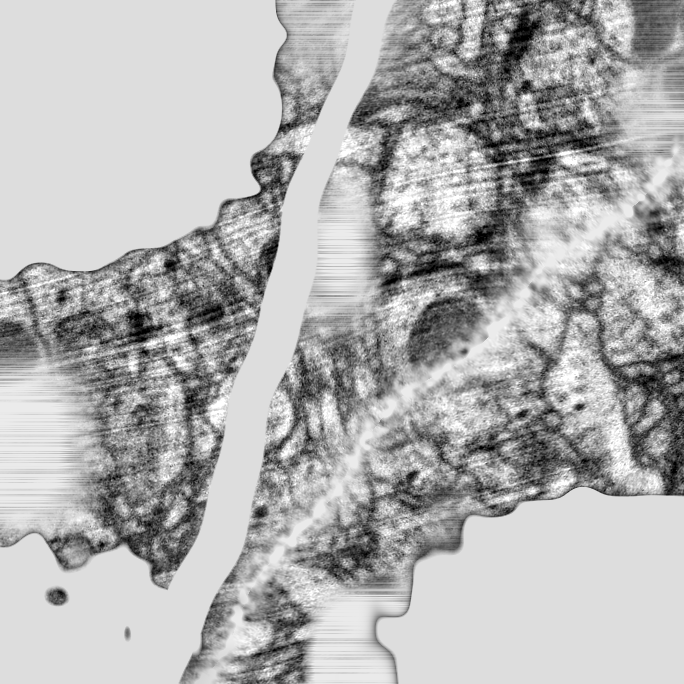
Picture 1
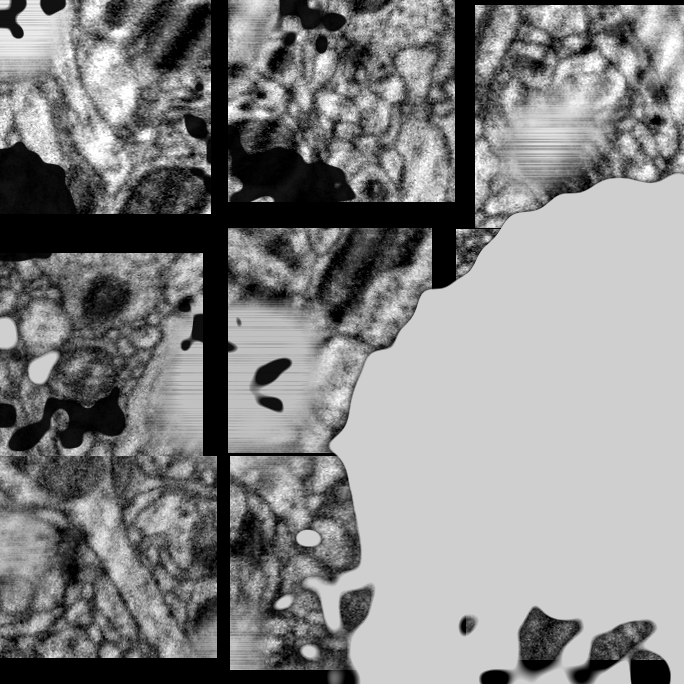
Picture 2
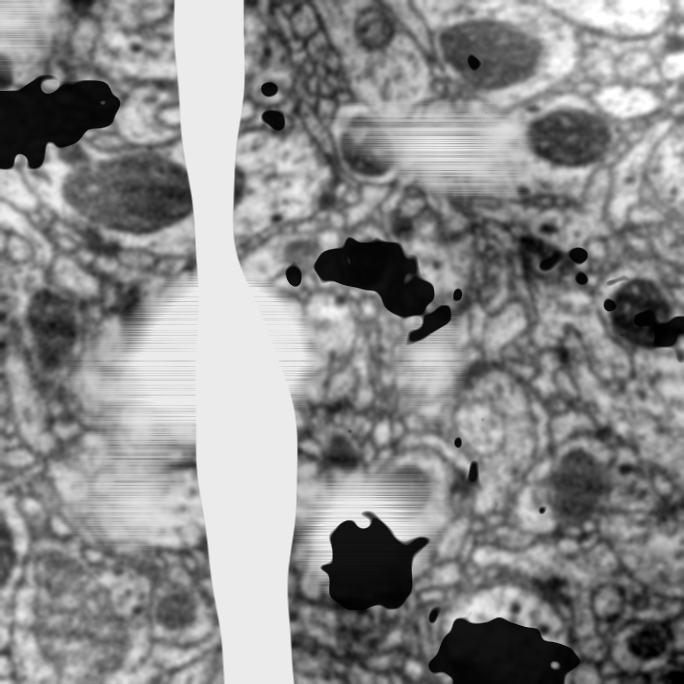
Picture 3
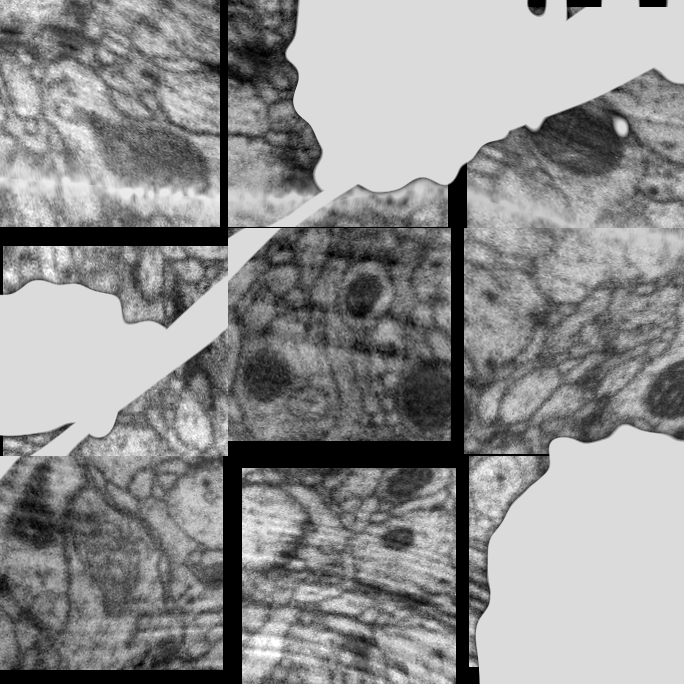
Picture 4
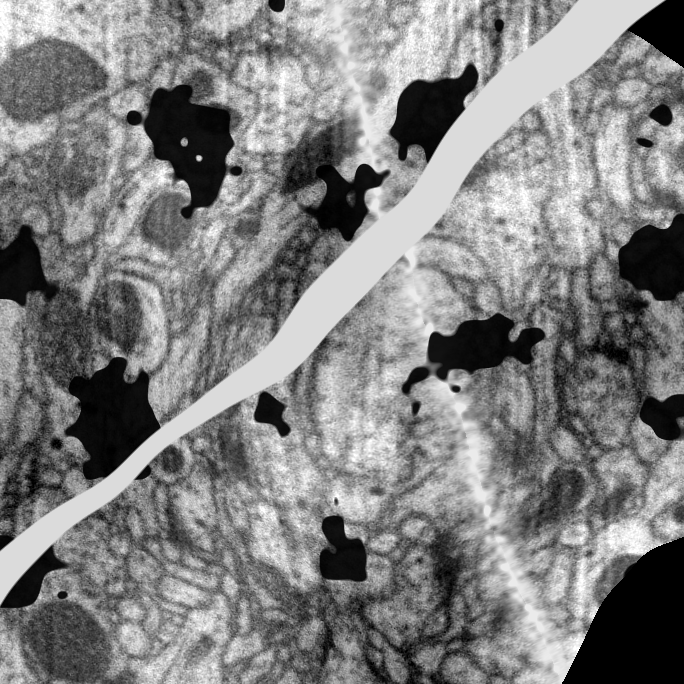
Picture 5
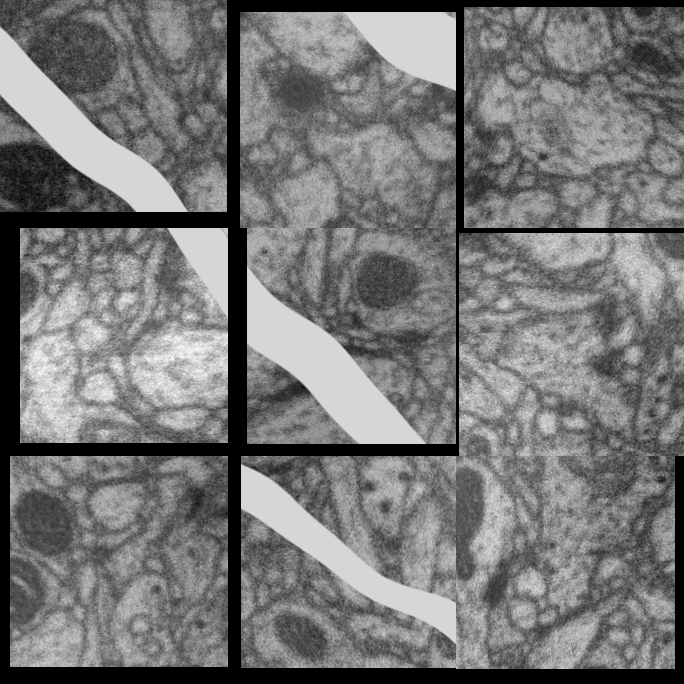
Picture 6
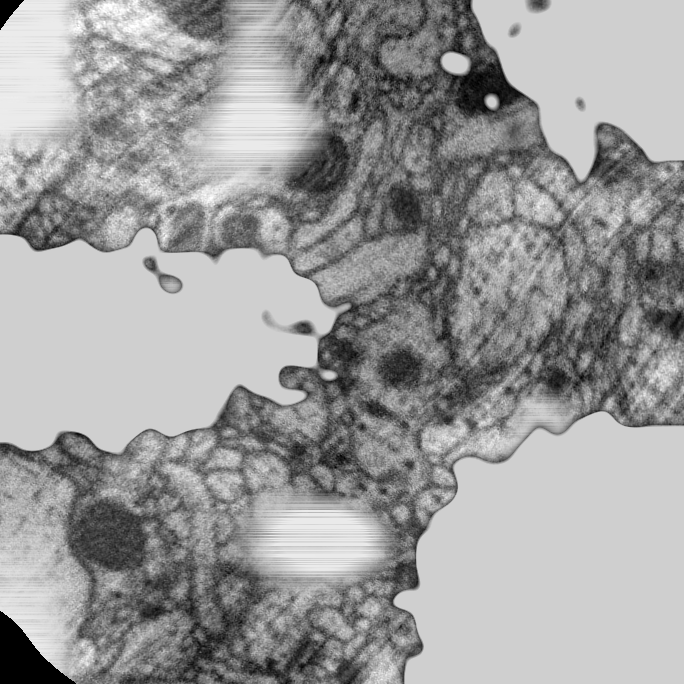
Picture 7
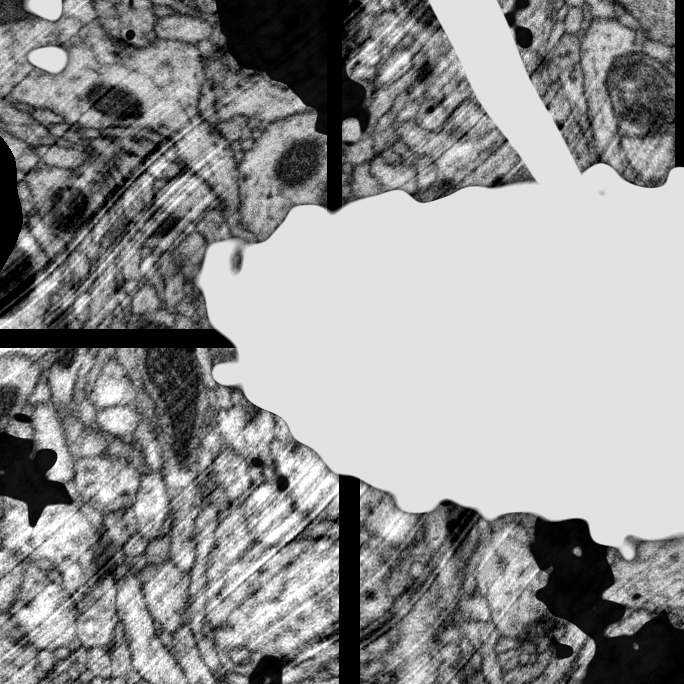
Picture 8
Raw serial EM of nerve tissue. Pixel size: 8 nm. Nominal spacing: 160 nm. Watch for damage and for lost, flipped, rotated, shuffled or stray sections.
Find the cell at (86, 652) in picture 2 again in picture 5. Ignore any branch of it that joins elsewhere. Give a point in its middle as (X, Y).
(475, 49)

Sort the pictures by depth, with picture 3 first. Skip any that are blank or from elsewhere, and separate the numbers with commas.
3, 4, 6, 1, 7, 5, 8, 2

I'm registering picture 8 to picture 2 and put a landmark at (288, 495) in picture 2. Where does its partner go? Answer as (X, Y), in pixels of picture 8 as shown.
(128, 528)

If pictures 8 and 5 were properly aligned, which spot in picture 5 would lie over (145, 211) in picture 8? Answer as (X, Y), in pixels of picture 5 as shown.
(442, 603)

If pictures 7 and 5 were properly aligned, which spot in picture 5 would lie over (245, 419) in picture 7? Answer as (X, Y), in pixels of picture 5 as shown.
(161, 522)

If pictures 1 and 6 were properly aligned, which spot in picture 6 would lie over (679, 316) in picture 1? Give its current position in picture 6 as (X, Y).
(201, 196)

